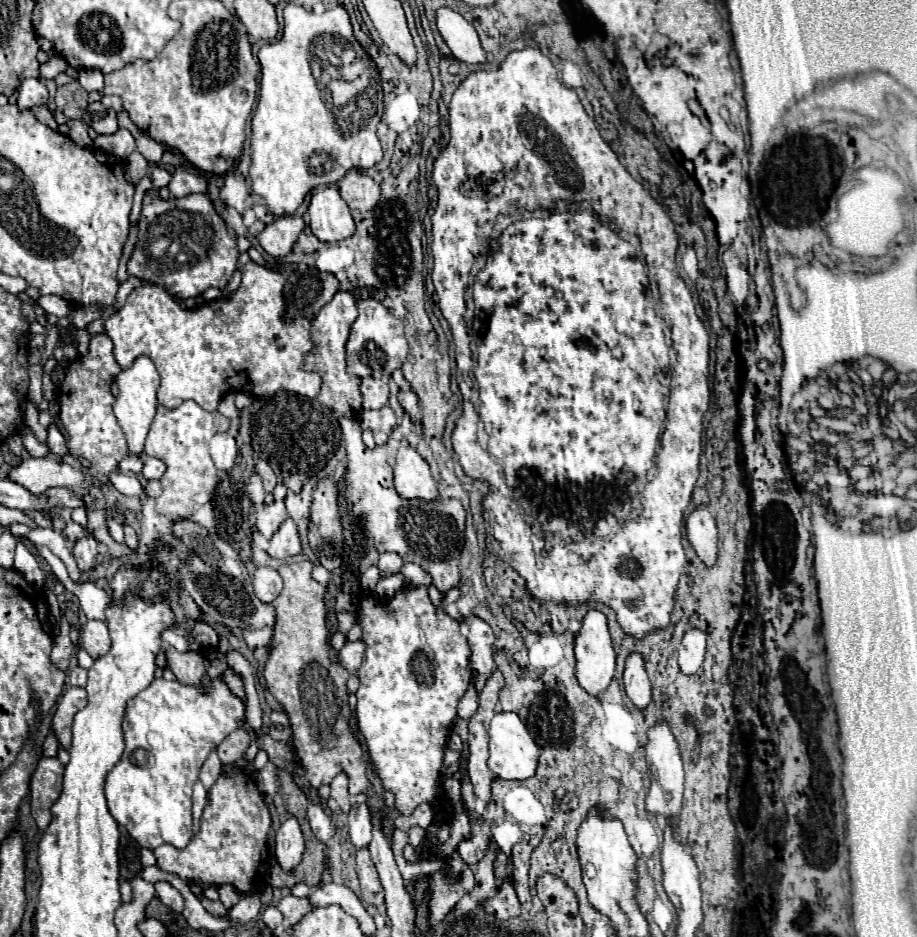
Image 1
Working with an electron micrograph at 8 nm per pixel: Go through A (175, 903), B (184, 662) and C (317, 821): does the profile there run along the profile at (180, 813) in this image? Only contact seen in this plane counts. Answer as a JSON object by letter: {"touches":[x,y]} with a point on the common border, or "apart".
{"A":"apart","B":{"touches":[186,684]},"C":"apart"}

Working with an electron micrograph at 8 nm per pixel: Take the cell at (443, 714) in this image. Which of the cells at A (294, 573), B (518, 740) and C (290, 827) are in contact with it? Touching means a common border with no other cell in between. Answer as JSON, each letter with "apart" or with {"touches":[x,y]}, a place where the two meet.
{"A":{"touches":[367,757]},"B":"apart","C":"apart"}

